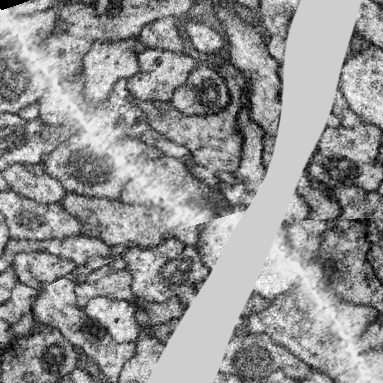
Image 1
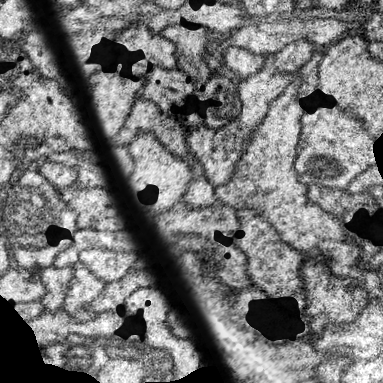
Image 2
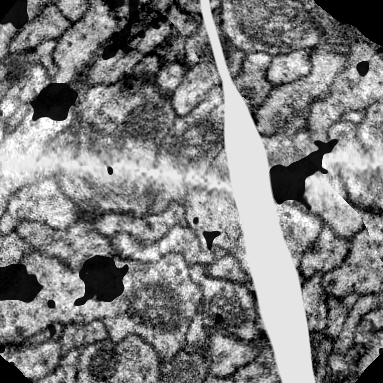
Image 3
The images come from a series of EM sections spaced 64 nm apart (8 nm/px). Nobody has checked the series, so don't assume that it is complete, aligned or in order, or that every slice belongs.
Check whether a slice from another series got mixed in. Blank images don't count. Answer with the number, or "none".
none

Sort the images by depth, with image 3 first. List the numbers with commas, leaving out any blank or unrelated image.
3, 2, 1

